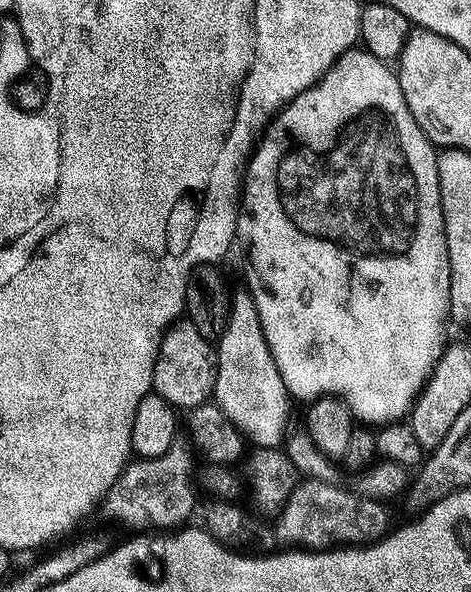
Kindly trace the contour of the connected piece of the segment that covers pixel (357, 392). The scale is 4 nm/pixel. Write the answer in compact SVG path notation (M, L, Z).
M352 48L343 53L339 59L325 72L325 76L317 84L313 84L301 96L294 98L289 105L283 107L270 122L267 123L266 130L263 131L253 153L246 163L245 169L241 174L241 197L239 200L239 224L237 227L237 238L247 249L247 282L245 288L253 296L257 304L257 316L261 316L261 328L265 332L265 340L269 344L269 352L277 364L277 372L281 372L281 380L285 384L288 395L292 399L325 398L334 396L343 399L347 407L356 419L363 424L386 424L398 422L410 411L415 404L415 399L419 397L419 392L427 382L428 376L433 372L437 360L442 356L445 349L443 337L447 334L450 308L450 262L449 252L446 250L445 224L442 218L441 188L438 187L438 160L436 147L431 145L430 140L421 132L417 120L413 120L413 112L409 112L409 104L405 104L405 96L401 92L398 73L388 63L382 62L377 56L373 56L368 50L362 48Z

